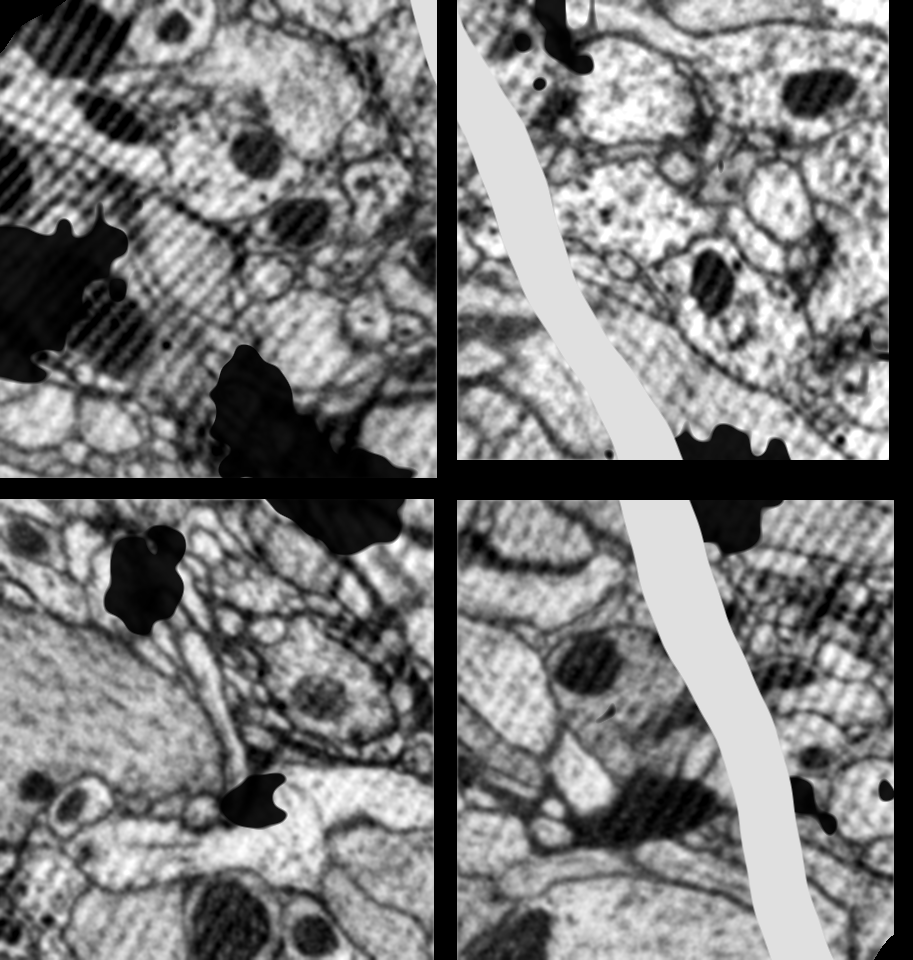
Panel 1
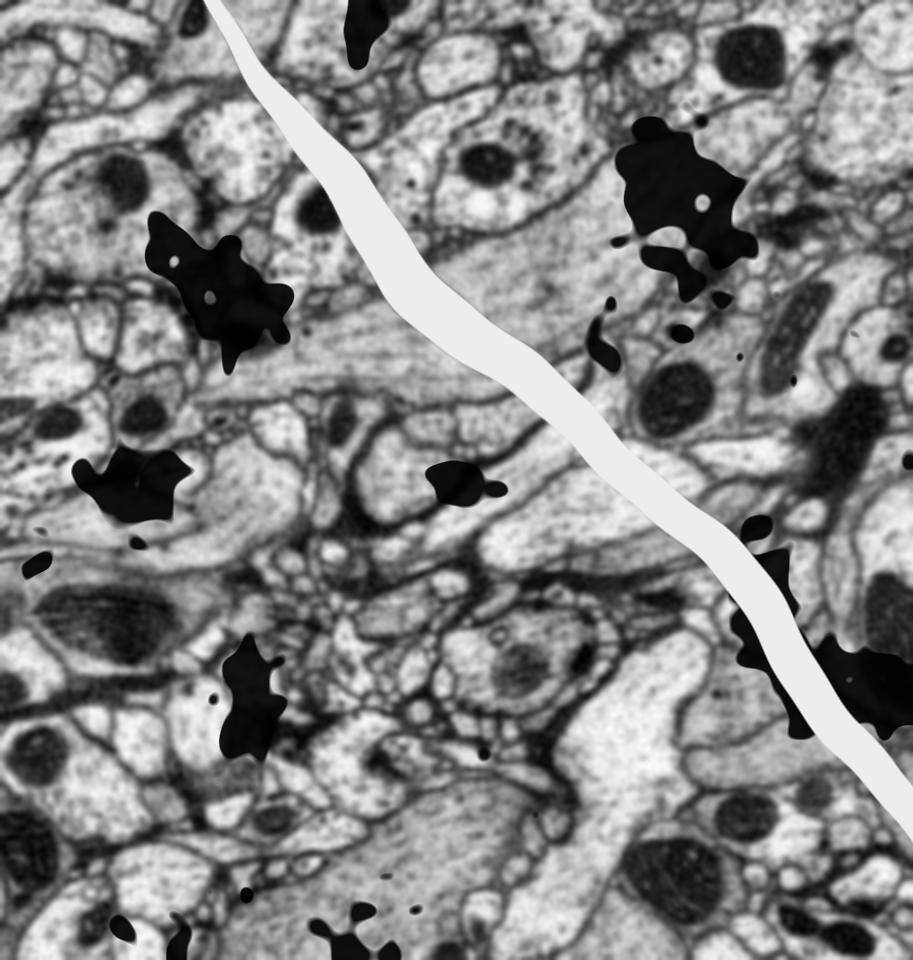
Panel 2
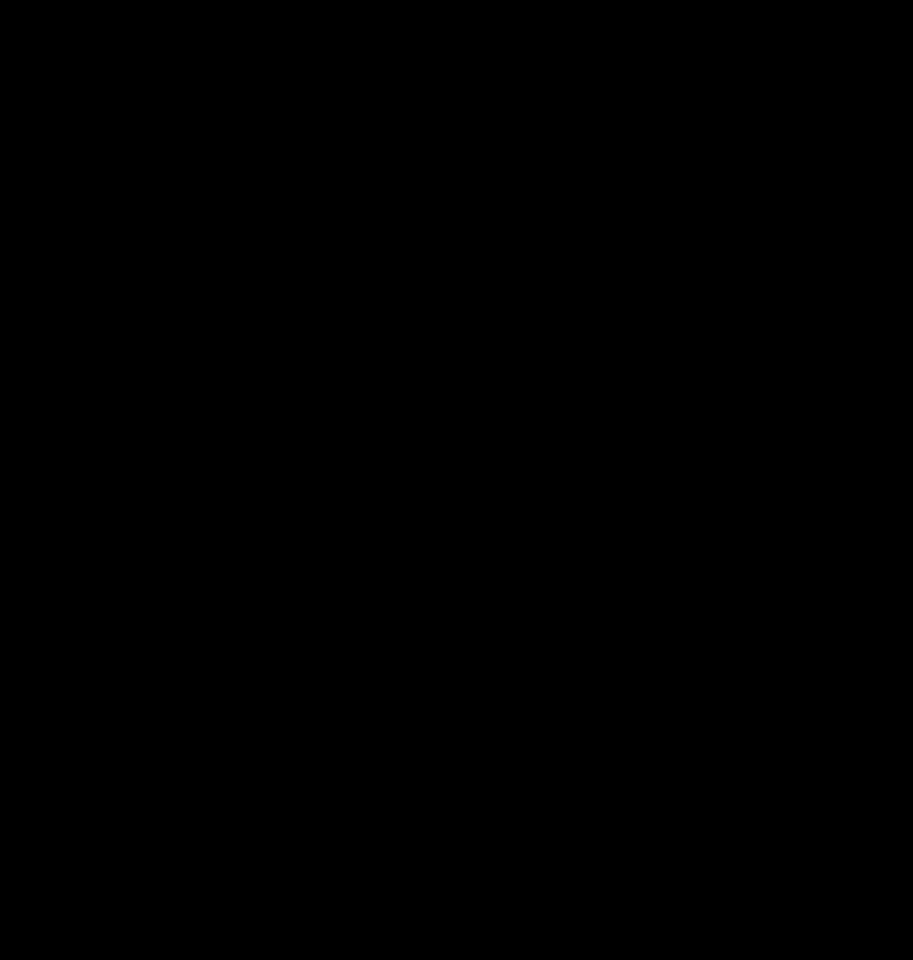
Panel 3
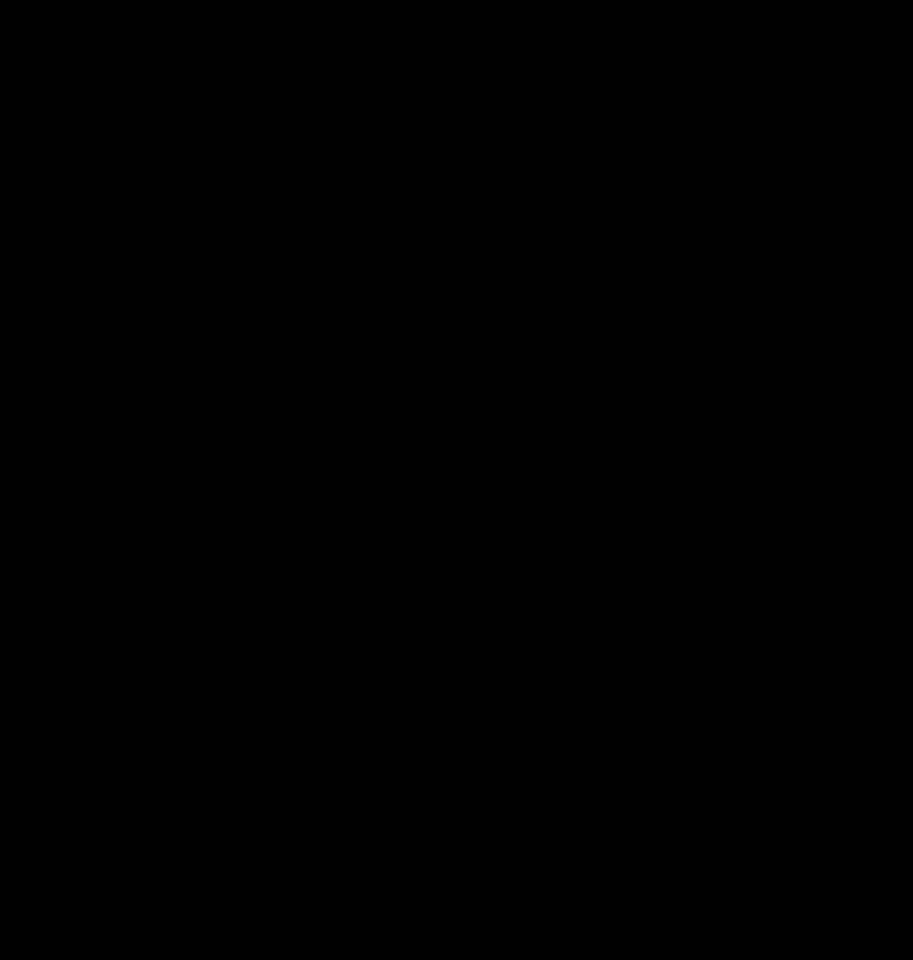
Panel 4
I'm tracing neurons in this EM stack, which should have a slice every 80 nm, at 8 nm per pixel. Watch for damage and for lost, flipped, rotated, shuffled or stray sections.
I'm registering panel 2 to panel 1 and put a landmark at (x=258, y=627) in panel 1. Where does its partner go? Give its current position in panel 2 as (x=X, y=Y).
(x=434, y=689)

